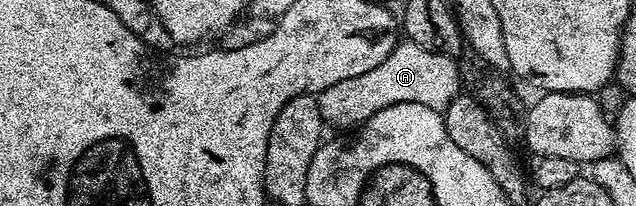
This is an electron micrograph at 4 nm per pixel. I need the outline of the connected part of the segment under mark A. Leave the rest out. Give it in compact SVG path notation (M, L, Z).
M409 40L399 41L378 66L355 78L334 83L317 95L321 118L327 125L349 126L350 118L359 121L372 116L388 105L410 101L426 105L436 112L443 112L461 93L462 81L457 61L437 49L418 46Z

